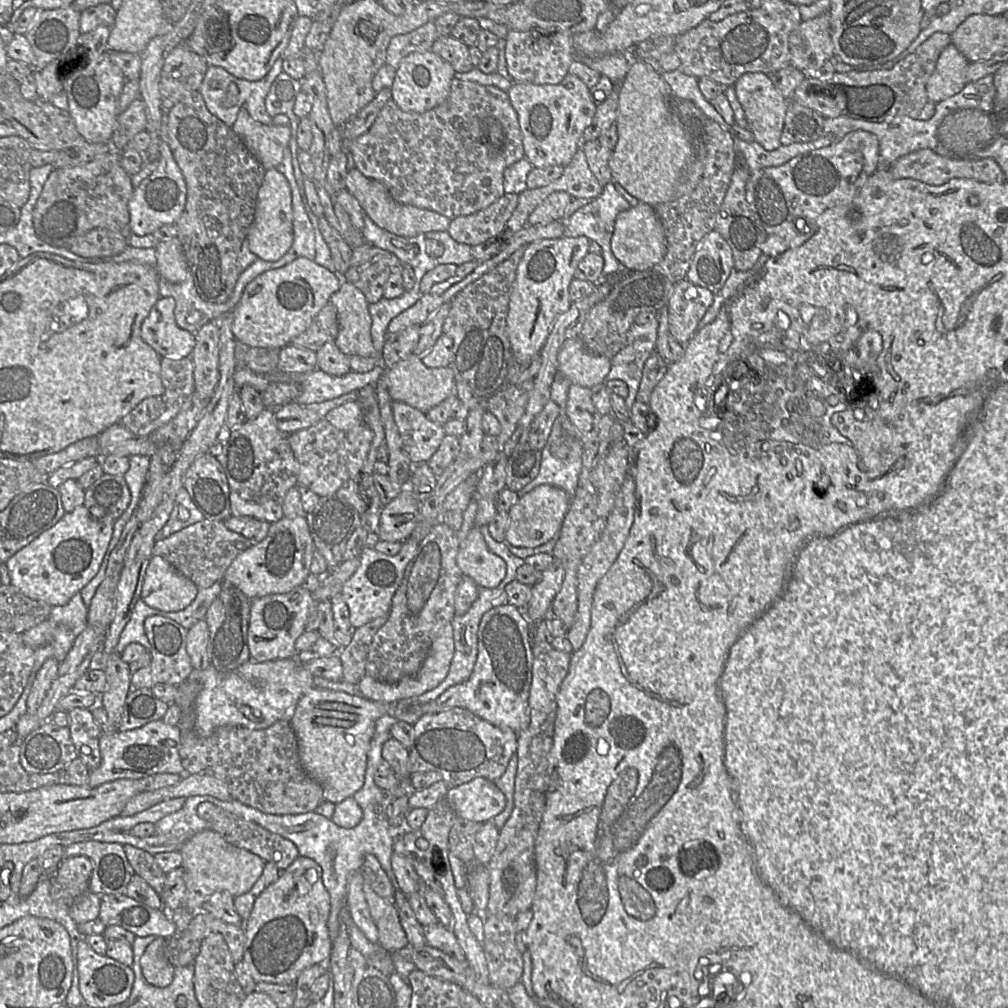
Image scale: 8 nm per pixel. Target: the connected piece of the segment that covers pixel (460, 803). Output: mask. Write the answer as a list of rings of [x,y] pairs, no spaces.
[[[486,778],[450,788],[445,798],[461,819],[477,823],[492,821],[506,806],[504,793]]]

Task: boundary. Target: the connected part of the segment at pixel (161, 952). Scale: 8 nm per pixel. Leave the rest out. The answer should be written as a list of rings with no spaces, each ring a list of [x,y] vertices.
[[[157,937],[140,958],[141,972],[145,980],[155,987],[166,987],[173,980],[174,968],[166,957],[166,939]]]

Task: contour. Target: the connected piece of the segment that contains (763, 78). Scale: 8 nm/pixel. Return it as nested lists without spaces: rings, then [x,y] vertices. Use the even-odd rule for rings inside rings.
[[[760,72],[744,74],[737,80],[734,88],[745,112],[748,129],[754,135],[754,141],[768,151],[779,148],[789,101],[777,91],[769,76]]]

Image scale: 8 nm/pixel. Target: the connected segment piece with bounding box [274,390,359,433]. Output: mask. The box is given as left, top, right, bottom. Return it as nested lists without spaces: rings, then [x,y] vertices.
[[[355,390],[319,403],[298,404],[291,402],[274,412],[274,424],[276,428],[286,433],[306,429],[323,420],[326,414],[337,406],[347,401],[358,400],[358,398],[359,390]]]

